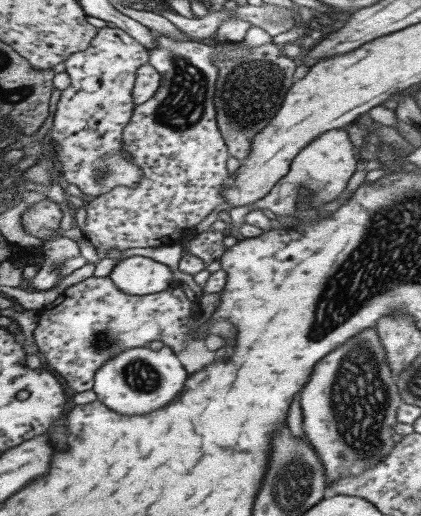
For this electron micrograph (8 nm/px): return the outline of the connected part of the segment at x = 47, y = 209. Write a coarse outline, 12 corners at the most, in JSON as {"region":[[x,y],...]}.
{"region":[[34,203],[20,216],[22,229],[42,243],[58,239],[60,206]]}

